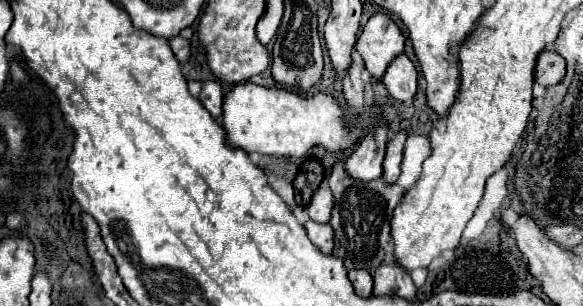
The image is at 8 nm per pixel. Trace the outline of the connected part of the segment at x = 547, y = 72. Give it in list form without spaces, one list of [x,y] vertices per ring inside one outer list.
[[[544,50],[538,56],[536,68],[534,68],[534,82],[540,86],[556,86],[566,74],[566,64],[560,54],[554,50]]]

